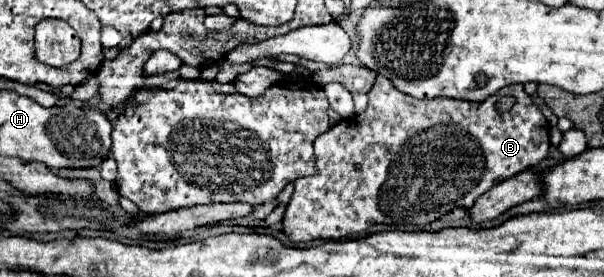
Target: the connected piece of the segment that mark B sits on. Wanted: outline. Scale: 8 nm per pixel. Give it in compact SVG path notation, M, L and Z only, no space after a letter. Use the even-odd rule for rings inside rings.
M378 76L376 78L376 84L372 86L370 94L368 94L370 102L368 102L368 108L362 112L362 114L356 114L352 118L346 118L346 120L340 120L336 126L332 126L326 134L318 136L316 142L314 142L314 158L316 158L316 174L314 176L308 176L308 178L298 178L294 182L294 194L292 194L292 200L286 208L286 214L284 214L284 234L292 240L292 242L310 242L310 240L338 240L338 238L344 238L348 234L360 234L360 232L366 232L372 224L386 224L386 226L392 226L392 224L430 224L434 220L438 220L440 216L452 212L454 208L472 208L472 204L478 200L478 196L482 196L484 192L488 192L494 184L502 182L502 180L508 180L512 176L516 176L518 172L524 172L532 166L536 166L542 158L546 158L548 154L548 148L550 148L550 126L548 126L548 120L546 116L540 112L540 108L532 102L532 98L524 92L524 86L522 84L512 84L508 88L502 88L500 92L488 96L488 100L484 102L464 102L464 100L454 100L454 98L434 98L434 100L418 100L418 98L412 98L408 94L402 94L398 92L384 76ZM502 96L514 96L516 102L512 106L512 110L508 112L498 112L494 108L496 100L502 98Z

